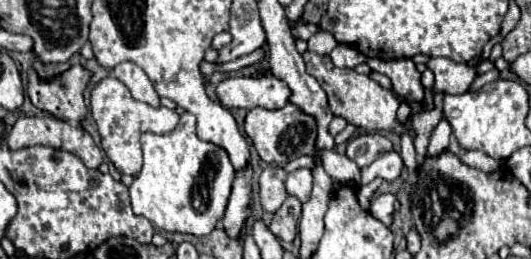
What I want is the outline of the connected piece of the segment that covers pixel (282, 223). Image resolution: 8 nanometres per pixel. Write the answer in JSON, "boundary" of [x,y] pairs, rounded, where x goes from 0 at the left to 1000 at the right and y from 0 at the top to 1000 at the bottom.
{"boundary":[[[540,757],[537,780],[529,788],[529,803],[514,826],[514,849],[507,865],[507,888],[537,927],[537,934],[552,934],[556,903],[559,903],[559,849],[567,842],[567,780],[556,757]]]}

